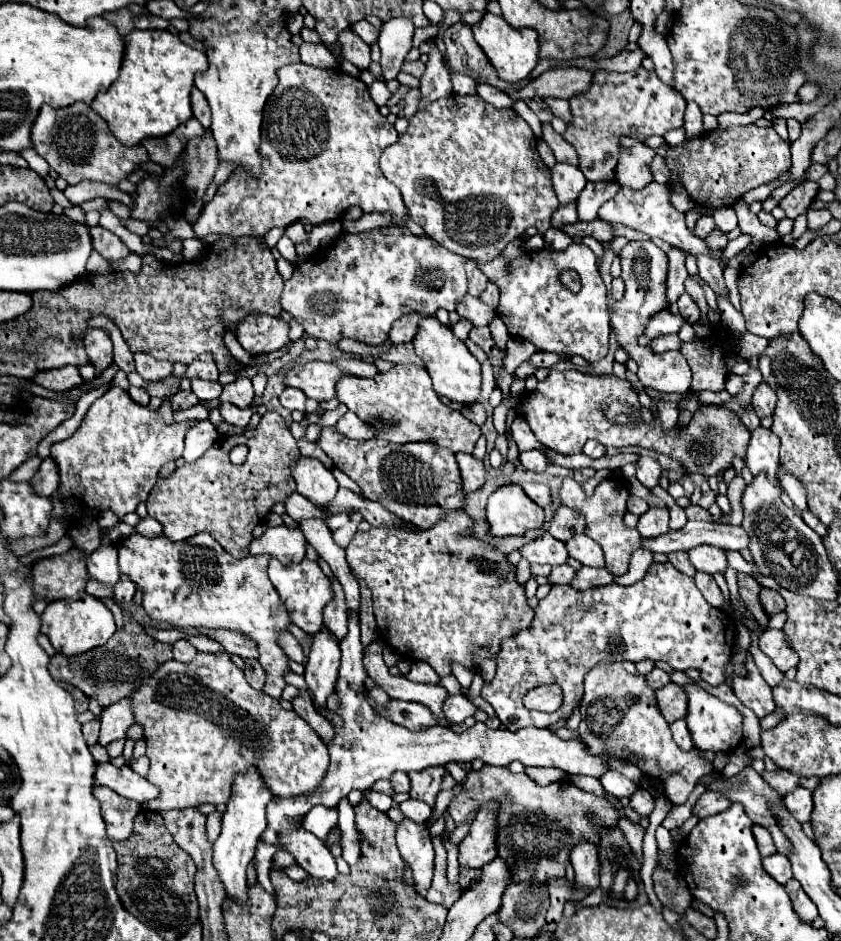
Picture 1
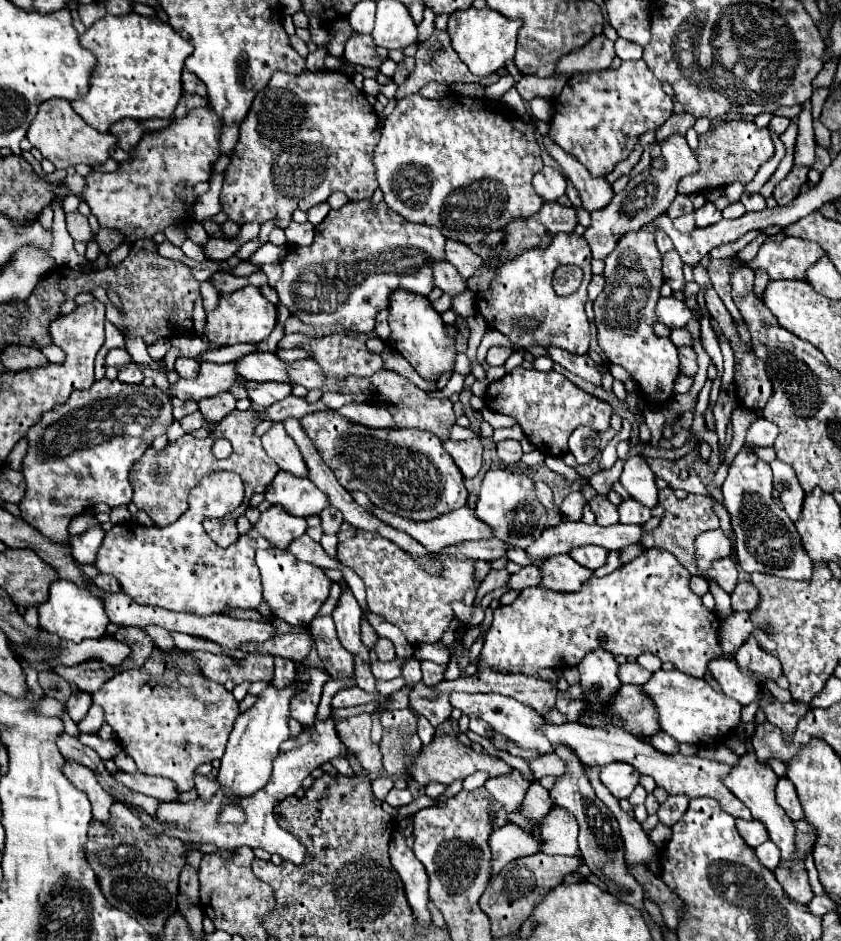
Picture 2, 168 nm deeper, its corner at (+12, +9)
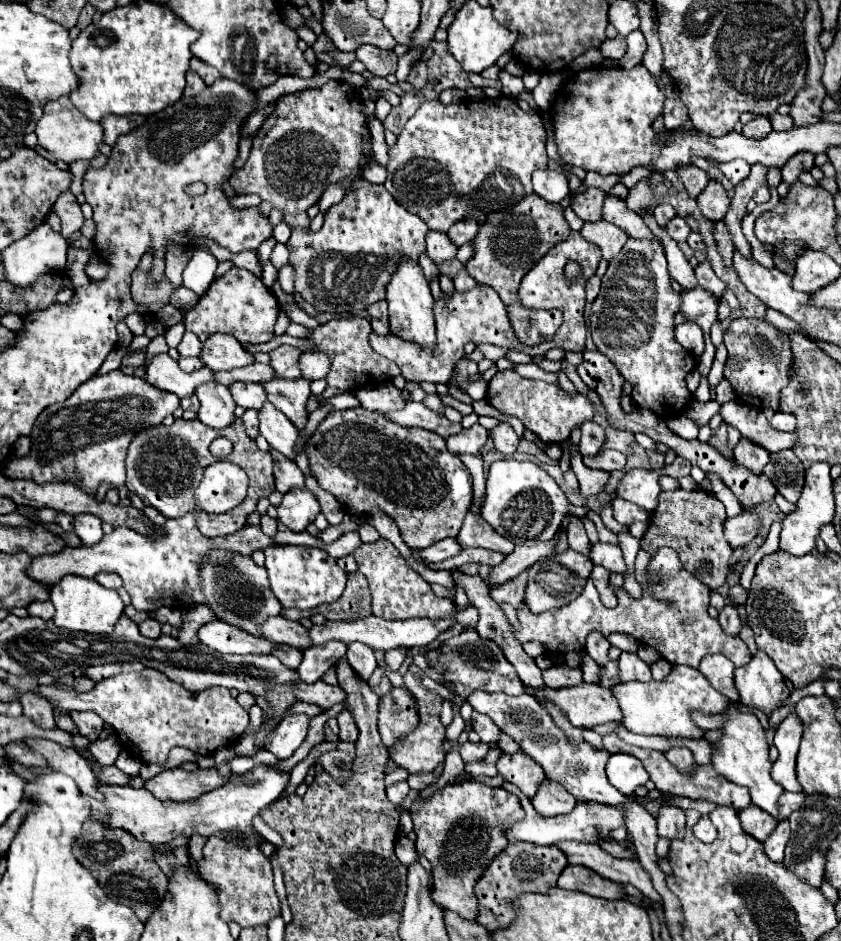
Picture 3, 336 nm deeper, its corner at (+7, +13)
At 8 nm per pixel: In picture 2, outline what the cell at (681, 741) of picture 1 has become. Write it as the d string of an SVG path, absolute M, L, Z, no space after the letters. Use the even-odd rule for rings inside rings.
M659 730L657 734L651 736L651 744L659 750L659 752L665 752L665 754L677 754L679 752L679 744L675 738L667 736L663 730Z

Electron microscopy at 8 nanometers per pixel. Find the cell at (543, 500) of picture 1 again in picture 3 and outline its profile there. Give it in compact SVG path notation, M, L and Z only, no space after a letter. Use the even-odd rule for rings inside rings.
M570 516L570 520L572 520L572 522L570 522L568 528L566 528L570 548L576 550L576 552L580 552L580 554L584 554L584 556L588 556L588 552L590 552L590 540L588 540L588 536L586 536L584 524L582 524L582 520L576 518L576 516Z

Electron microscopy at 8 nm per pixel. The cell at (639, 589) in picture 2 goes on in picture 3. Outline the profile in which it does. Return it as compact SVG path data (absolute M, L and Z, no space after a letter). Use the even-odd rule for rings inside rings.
M660 548L652 556L652 560L648 564L648 574L650 576L658 574L662 582L654 584L650 580L650 588L644 590L644 596L640 600L632 600L624 592L624 588L614 588L614 592L618 596L618 606L614 610L604 608L592 580L586 582L582 594L574 602L570 602L562 608L554 608L554 610L542 612L542 614L532 614L528 610L528 606L524 604L524 608L518 612L520 634L516 632L516 638L522 644L528 640L538 640L548 648L548 652L566 654L572 650L582 650L584 640L592 630L598 630L604 636L612 634L612 632L622 632L622 634L634 636L640 644L652 646L670 664L684 664L684 666L698 668L700 660L706 654L724 654L728 660L732 660L734 666L748 664L750 652L748 652L746 644L738 636L736 638L726 636L722 632L718 620L712 620L708 616L710 590L682 568L678 554L672 548Z

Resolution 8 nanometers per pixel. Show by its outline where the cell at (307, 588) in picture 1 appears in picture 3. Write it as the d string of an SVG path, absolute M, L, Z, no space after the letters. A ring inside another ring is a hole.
M268 546L266 554L266 570L270 578L272 592L282 602L284 608L300 608L308 610L326 602L336 602L344 592L348 572L342 570L336 558L328 556L320 548L310 546Z

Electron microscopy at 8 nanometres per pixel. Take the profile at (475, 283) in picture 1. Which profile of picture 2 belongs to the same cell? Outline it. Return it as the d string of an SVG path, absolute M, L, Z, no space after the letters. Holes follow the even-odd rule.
M447 240L445 254L447 254L447 260L457 268L457 272L465 280L469 280L473 276L473 272L477 272L477 268L483 264L483 260L469 246L459 244L455 240Z

